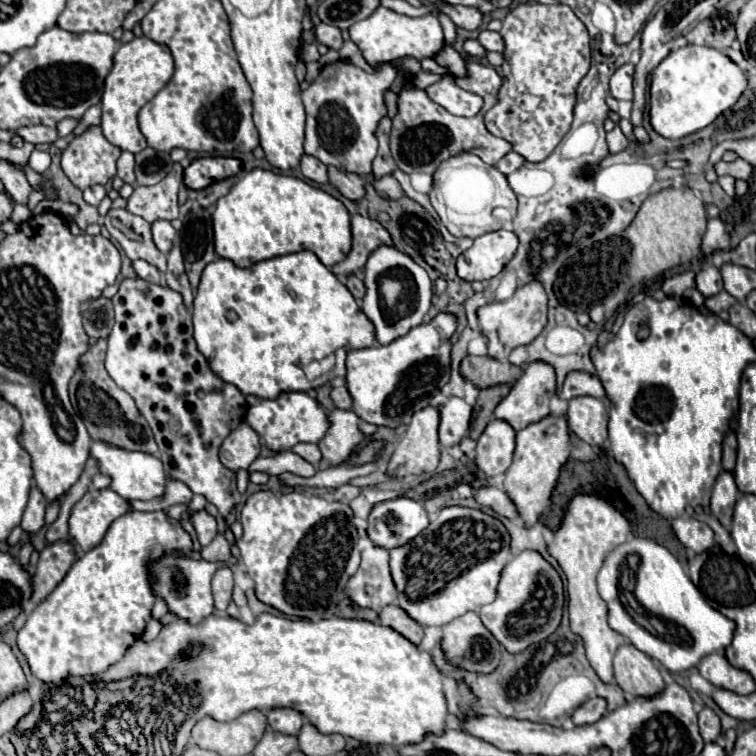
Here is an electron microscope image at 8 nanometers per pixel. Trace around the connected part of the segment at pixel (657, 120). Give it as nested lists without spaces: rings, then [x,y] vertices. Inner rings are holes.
[[[688,44],[670,52],[652,72],[650,122],[664,138],[684,138],[712,124],[724,110],[732,108],[748,86],[746,72],[726,54],[710,46]]]

